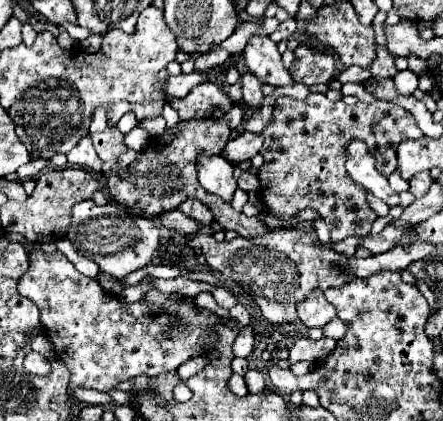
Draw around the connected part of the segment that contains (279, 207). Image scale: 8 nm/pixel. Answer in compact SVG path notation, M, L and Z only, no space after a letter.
M309 93L307 99L279 97L275 101L273 121L259 135L263 137L263 147L261 147L259 153L263 155L265 163L261 165L261 169L257 173L259 183L261 183L257 193L261 193L261 197L267 205L267 211L273 213L275 217L293 217L293 215L297 215L297 211L311 207L311 209L319 211L319 215L327 221L327 227L329 227L329 233L331 233L331 243L343 241L349 235L367 235L371 231L373 221L379 217L367 201L365 187L361 187L353 181L347 173L347 169L345 169L345 149L347 149L347 145L353 139L363 141L369 147L371 155L377 159L377 171L387 177L397 169L395 147L403 139L423 137L413 115L407 113L405 109L393 105L393 103L375 101L371 105L365 105L365 103L345 105L343 101L331 103L321 93Z

